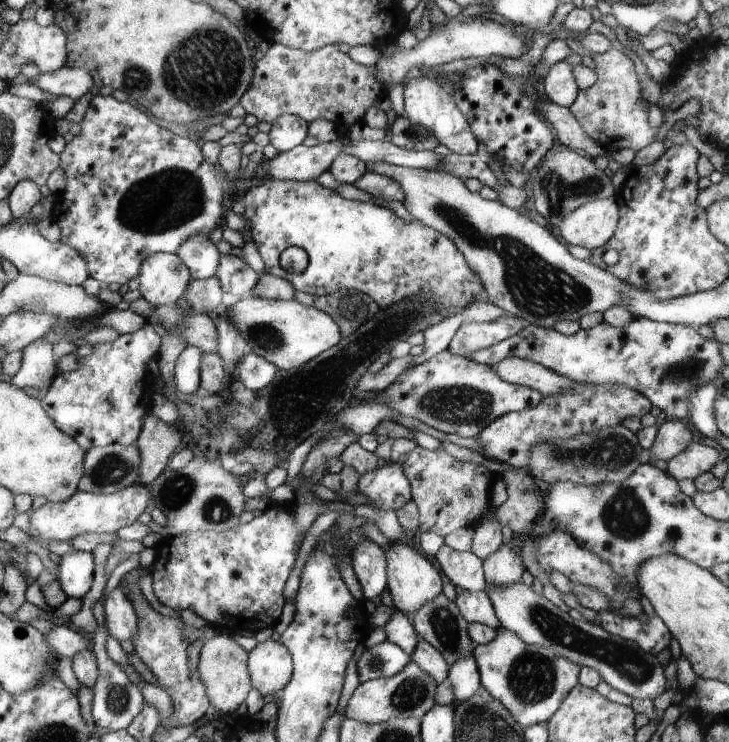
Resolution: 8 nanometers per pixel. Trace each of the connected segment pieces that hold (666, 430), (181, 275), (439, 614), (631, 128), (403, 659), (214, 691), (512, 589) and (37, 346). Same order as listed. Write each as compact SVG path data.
M662 418L659 422L659 433L650 448L650 463L667 462L674 456L681 454L682 450L688 449L688 444L692 440L690 430L680 422L669 418Z
M158 252L150 254L141 265L140 298L160 307L175 305L191 280L190 272L176 254Z
M444 594L432 602L426 602L426 606L422 610L418 610L418 614L409 614L408 616L419 639L432 644L442 654L449 666L460 660L462 656L470 656L476 648L474 640L468 634L470 624L464 620L455 602L448 600Z
M614 47L593 54L591 59L594 60L593 69L597 80L590 88L579 90L576 100L569 107L570 112L582 126L586 136L590 136L608 154L625 148L634 152L645 149L654 142L658 128L649 123L650 103L642 97L643 91L634 62Z
M386 639L381 644L367 648L360 656L357 664L359 679L354 684L396 676L410 662L412 662L410 654Z
M219 631L216 636L212 636L200 652L198 670L201 671L201 678L209 688L210 703L214 704L214 708L222 716L230 716L230 712L236 710L244 702L246 694L252 690L253 682L250 682L248 668L249 656L249 652L246 652L231 637L231 632L227 631Z
M522 581L514 586L496 588L486 586L485 592L492 602L500 625L513 631L526 643L553 650L554 654L580 664L580 667L596 670L602 680L614 690L636 699L650 699L653 702L666 692L667 679L664 666L655 656L642 652L634 642L620 636L612 636L595 623L573 620L568 613L562 612L542 594L536 594L533 588Z
M44 338L30 342L22 350L22 367L18 374L8 379L16 387L31 387L43 394L50 388L57 369L57 358L54 358L53 345Z

